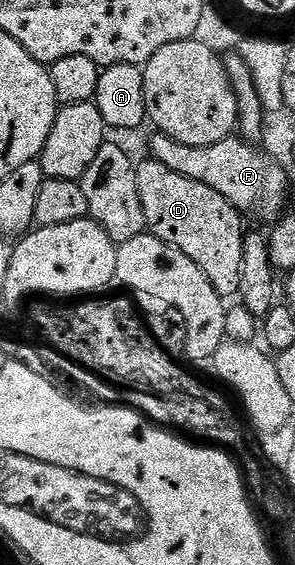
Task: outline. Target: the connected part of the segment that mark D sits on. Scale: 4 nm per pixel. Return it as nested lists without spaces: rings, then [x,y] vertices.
[[[146,160],[138,162],[135,174],[147,229],[157,239],[189,255],[189,259],[193,259],[193,263],[205,271],[205,279],[213,283],[219,297],[238,298],[245,236],[244,214],[213,187],[205,187],[205,183],[177,175],[177,171],[169,171],[169,167],[160,161]]]

